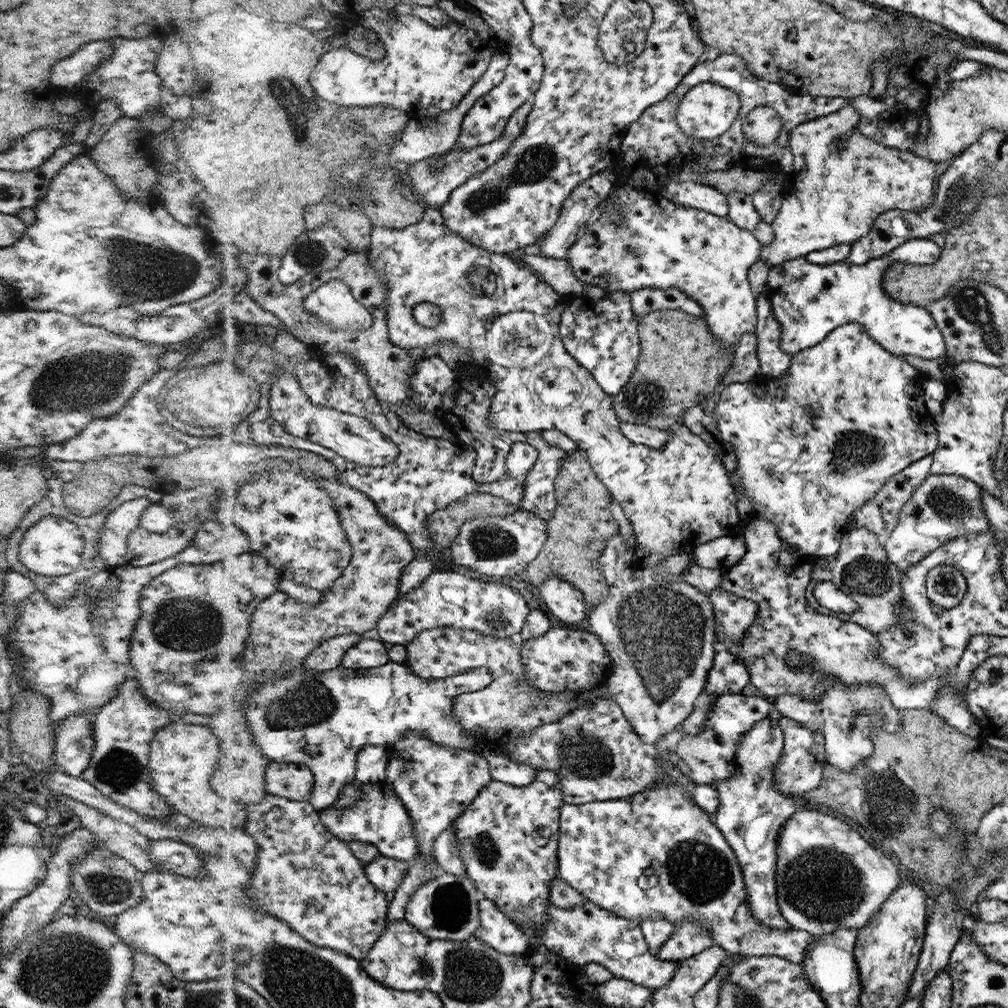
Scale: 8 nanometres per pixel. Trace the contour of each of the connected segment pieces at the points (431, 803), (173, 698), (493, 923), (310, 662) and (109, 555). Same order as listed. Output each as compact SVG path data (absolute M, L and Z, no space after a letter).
M410 731L400 742L389 748L389 765L387 781L395 786L396 792L403 799L412 815L420 841L419 857L432 861L435 856L435 845L438 837L452 826L455 821L472 804L472 799L492 780L488 761L482 754L459 748L450 748L442 743L434 742L422 731Z
M253 552L240 555L238 557L226 557L218 563L210 564L184 564L180 563L172 568L159 574L153 578L142 589L140 599L140 608L143 613L137 620L132 639L130 639L130 660L135 668L135 677L138 688L144 693L146 698L149 698L158 708L163 708L171 714L184 716L189 712L194 714L205 714L212 716L221 707L231 705L235 707L238 702L235 697L235 692L238 690L240 683L243 681L243 674L246 672L243 656L248 648L248 642L251 638L251 622L255 616L255 612L264 601L268 600L274 593L280 591L280 583L283 580L278 570L264 555L254 554Z
M480 899L480 919L482 925L474 934L475 938L486 942L500 954L519 954L526 957L533 955L534 948L531 948L529 938L519 926L496 910L491 900Z
M345 634L331 638L320 649L316 649L303 664L307 670L326 672L342 666L346 653L367 637L366 634Z
M147 497L133 499L120 504L110 512L97 540L97 554L110 568L125 563L128 535L139 526L140 516L152 506Z

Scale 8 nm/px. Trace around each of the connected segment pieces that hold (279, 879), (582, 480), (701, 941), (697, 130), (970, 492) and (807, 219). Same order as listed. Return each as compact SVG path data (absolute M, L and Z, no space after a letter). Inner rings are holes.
M270 792L262 802L251 804L247 809L246 829L257 838L261 848L251 868L252 888L248 893L253 898L252 905L264 913L272 913L280 921L286 921L310 942L363 961L390 924L391 903L386 893L368 879L366 864L356 857L351 842L336 836L324 824L320 808L311 802L300 802Z
M580 448L568 453L561 462L559 473L555 478L556 509L554 516L547 521L547 542L543 546L539 556L531 561L526 572L522 574L524 582L539 587L553 574L559 574L574 586L583 591L583 597L590 606L596 606L609 594L609 586L606 586L602 571L599 566L599 558L603 556L603 550L607 548L607 542L618 532L618 522L610 514L610 494L606 490L607 485L598 477L587 458L587 454Z
M680 922L661 949L658 949L657 957L666 962L681 961L710 949L714 944L713 936L700 924Z
M701 82L693 86L679 102L676 122L689 138L704 142L722 136L736 120L740 107L741 102L738 93L734 90L713 82Z
M930 473L903 505L897 525L886 540L887 558L903 574L913 564L922 561L933 550L954 538L965 536L968 532L988 532L992 526L982 510L981 493L982 487L979 484L963 476Z
M852 105L836 112L797 124L789 134L789 147L793 156L793 169L786 175L783 201L774 222L771 223L774 240L761 250L761 258L771 267L805 254L824 250L836 245L852 244L866 237L874 228L875 221L887 210L907 210L915 214L935 200L936 162L920 158L901 148L884 146L862 135L856 128L860 118ZM838 138L845 142L844 149L836 145Z

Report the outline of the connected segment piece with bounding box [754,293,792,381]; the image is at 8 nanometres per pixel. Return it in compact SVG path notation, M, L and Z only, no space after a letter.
M766 293L758 296L757 319L754 330L757 340L755 353L760 361L761 379L780 380L788 374L792 356L780 350L780 323L774 316Z

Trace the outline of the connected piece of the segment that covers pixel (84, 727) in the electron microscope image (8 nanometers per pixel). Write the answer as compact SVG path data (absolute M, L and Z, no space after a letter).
M73 714L55 730L54 767L76 778L88 768L93 753L91 720L91 714Z

